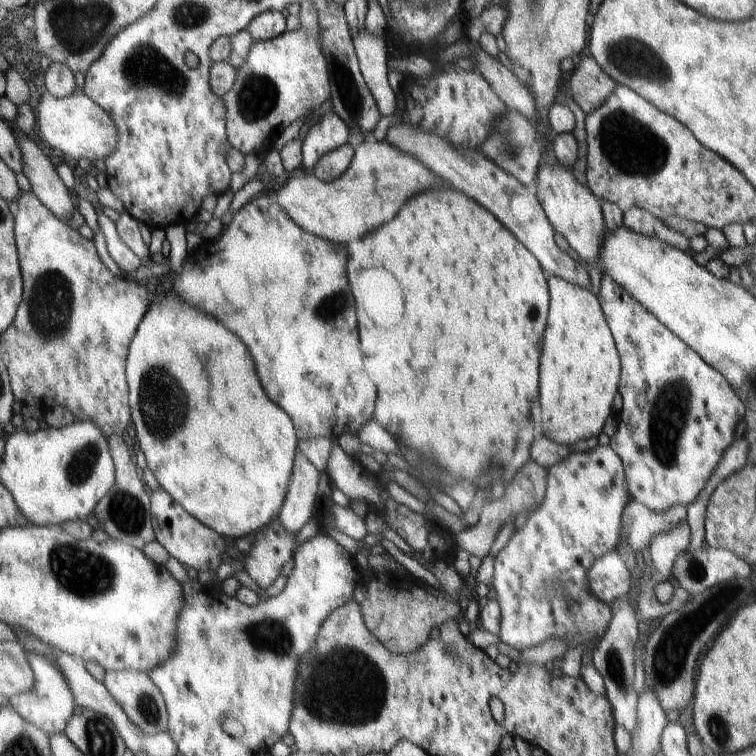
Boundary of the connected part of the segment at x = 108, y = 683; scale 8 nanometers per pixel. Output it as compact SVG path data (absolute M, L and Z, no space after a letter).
M135 670L105 671L103 683L112 698L122 707L130 722L136 724L136 728L140 728L144 734L154 736L168 730L169 716L165 700L148 673Z

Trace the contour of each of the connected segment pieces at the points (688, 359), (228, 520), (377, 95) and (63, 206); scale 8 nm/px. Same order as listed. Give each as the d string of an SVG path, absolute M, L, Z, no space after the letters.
M602 274L600 290L598 290L598 302L606 317L606 322L608 322L612 336L614 337L621 360L620 386L618 386L618 392L620 392L620 396L622 396L623 406L617 415L619 420L618 430L614 436L610 437L609 445L610 448L619 455L622 461L628 492L631 498L634 498L636 502L648 506L648 510L654 510L656 514L660 514L660 510L668 510L668 508L672 508L672 506L678 504L687 507L700 496L700 492L704 490L708 478L712 478L712 472L714 472L716 466L720 464L722 453L734 442L736 425L744 418L744 413L746 412L744 403L738 398L738 395L730 386L727 378L724 378L720 372L716 372L711 366L708 366L708 363L704 362L704 359L700 358L700 355L695 350L692 350L687 344L684 344L667 326L664 326L664 324L654 316L654 313L650 314L648 310L644 310L624 288L620 288L620 286L612 280L612 277L608 278L608 274Z
M170 292L170 298L166 298L166 296L162 296L160 300L155 298L148 306L148 312L140 322L136 335L129 346L125 375L129 390L131 420L134 422L134 426L131 428L138 437L140 450L144 452L144 456L148 460L147 466L150 472L156 476L161 488L164 488L198 522L202 522L204 526L226 536L230 541L248 536L252 532L258 532L268 525L284 504L299 440L295 433L295 426L288 414L284 410L280 410L280 406L270 402L270 398L264 394L264 390L256 378L256 372L254 372L254 362L252 362L248 350L244 348L244 344L232 332L228 332L220 322L216 322L210 314L192 308L180 296Z
M366 29L358 32L353 40L355 54L365 83L368 85L381 116L394 114L397 106L396 94L388 78L388 46L386 38L376 38Z
M14 131L14 134L18 142L18 150L22 154L22 173L28 178L31 191L58 220L68 224L74 214L70 188L62 183L50 158L34 140L17 131Z

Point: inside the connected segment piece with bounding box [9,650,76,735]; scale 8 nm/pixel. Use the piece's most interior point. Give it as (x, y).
(49, 705)

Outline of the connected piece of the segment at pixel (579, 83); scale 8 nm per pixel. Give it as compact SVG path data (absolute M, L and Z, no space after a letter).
M592 57L581 60L567 75L567 80L574 101L585 113L598 108L618 84Z

